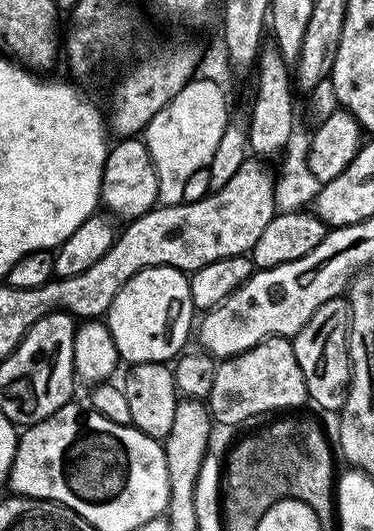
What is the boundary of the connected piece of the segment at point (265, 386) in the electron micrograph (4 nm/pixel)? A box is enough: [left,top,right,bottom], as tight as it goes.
[206,337,307,426]

